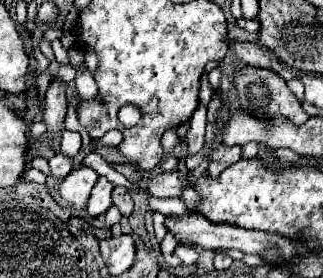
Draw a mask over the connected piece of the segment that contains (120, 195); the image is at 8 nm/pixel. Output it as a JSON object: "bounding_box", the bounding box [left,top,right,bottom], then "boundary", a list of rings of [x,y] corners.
{"bounding_box":[113,187,133,217],"boundary":[[[115,187],[113,189],[113,205],[121,211],[123,217],[129,217],[131,215],[131,211],[133,211],[133,199],[127,193],[125,187]]]}

